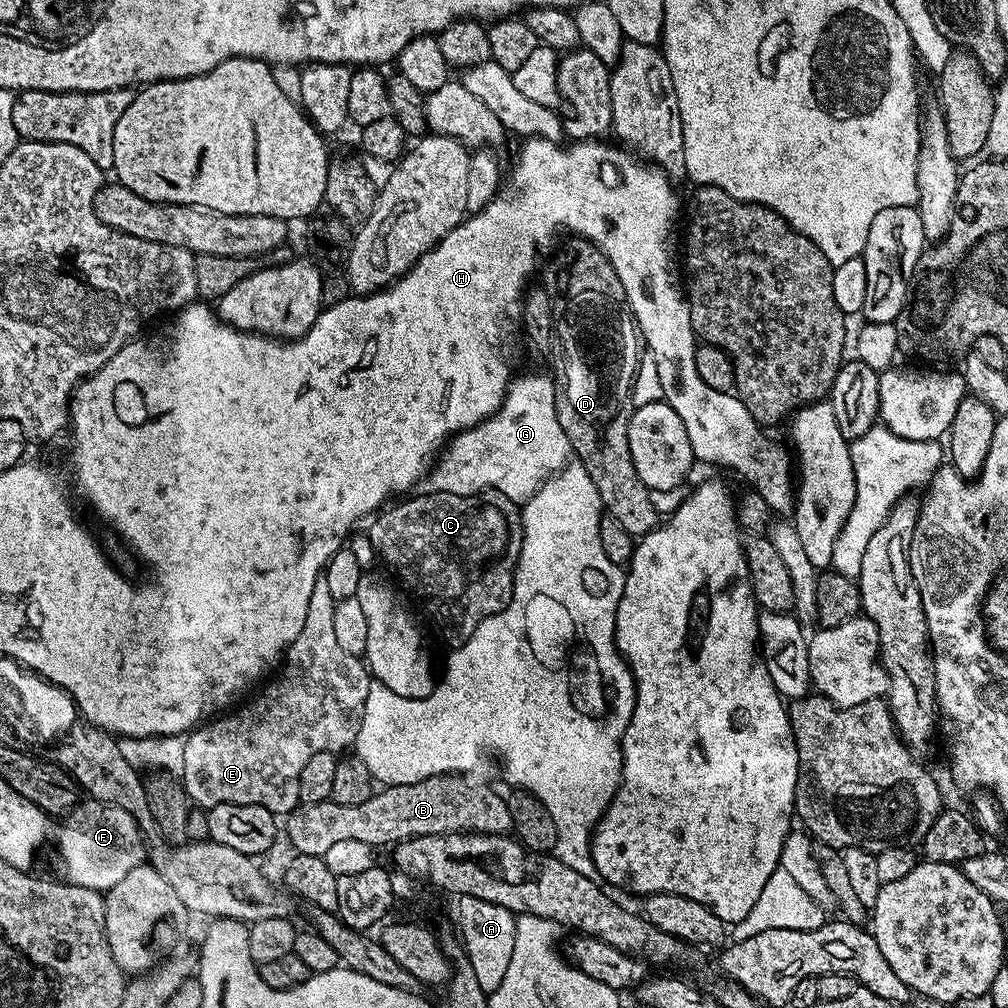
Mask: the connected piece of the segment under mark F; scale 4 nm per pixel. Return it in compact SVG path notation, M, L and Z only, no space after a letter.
M88 798L76 805L63 817L64 825L60 828L60 864L64 867L63 879L70 884L86 886L90 890L107 894L111 888L118 886L130 870L134 870L146 860L145 833L141 831L135 819L116 805L101 804Z

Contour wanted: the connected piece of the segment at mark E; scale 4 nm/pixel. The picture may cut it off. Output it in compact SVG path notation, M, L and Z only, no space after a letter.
M322 578L316 580L314 594L310 594L310 606L306 606L302 634L298 634L283 653L279 671L259 689L261 692L249 704L241 703L231 714L217 715L187 733L182 783L193 805L207 810L219 804L257 804L274 814L293 812L299 803L296 788L302 766L319 752L340 754L355 745L366 706L370 673L361 657L348 654L338 646L333 629L336 603L326 582Z

